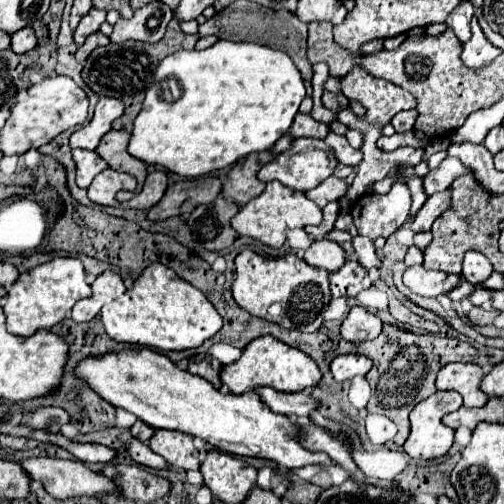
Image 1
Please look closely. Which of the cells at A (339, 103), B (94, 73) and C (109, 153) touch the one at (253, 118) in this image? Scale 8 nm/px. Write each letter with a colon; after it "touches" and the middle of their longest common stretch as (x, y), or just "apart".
A: apart
B: touches (153, 82)
C: touches (130, 154)

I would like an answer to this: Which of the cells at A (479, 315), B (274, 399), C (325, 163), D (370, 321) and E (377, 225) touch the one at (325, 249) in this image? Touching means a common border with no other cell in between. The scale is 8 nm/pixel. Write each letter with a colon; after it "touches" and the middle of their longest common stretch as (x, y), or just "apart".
A: apart
B: apart
C: apart
D: apart
E: apart

